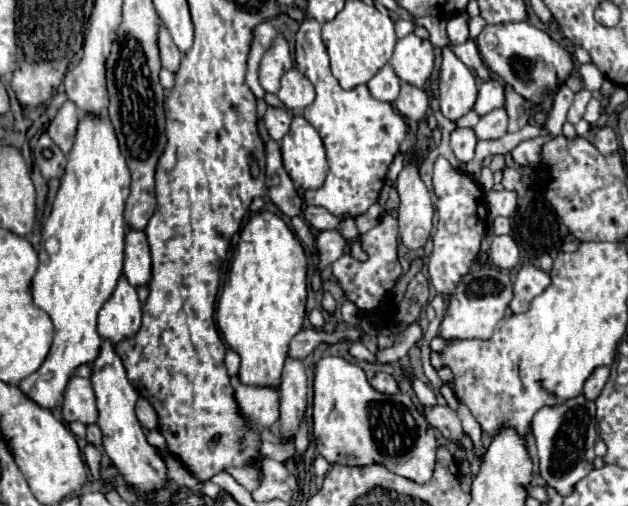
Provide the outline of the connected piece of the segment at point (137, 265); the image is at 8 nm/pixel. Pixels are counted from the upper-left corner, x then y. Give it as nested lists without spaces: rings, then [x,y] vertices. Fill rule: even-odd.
[[[128,230],[126,248],[124,248],[124,276],[128,282],[138,286],[148,286],[152,280],[152,258],[146,234],[140,230]]]

